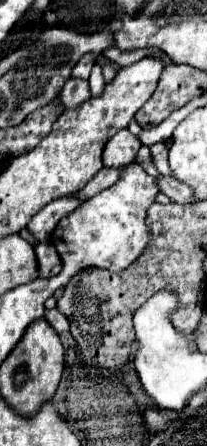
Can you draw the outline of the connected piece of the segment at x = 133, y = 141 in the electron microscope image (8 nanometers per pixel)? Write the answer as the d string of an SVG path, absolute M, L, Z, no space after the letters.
M128 128L120 130L116 136L108 140L104 148L104 166L120 168L120 166L130 164L136 158L140 146L142 142Z

